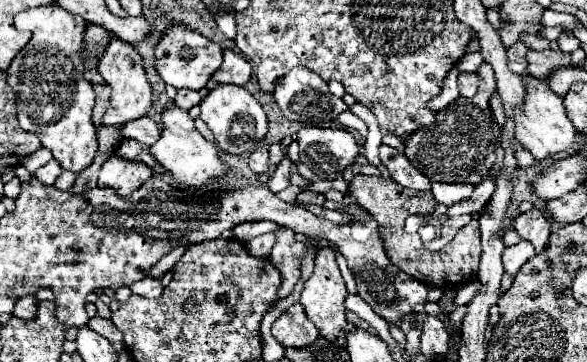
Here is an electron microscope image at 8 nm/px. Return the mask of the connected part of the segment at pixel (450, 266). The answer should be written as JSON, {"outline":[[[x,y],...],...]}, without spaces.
{"outline":[[[357,175],[349,181],[347,193],[355,199],[359,207],[363,207],[369,215],[373,215],[379,223],[379,235],[383,239],[383,247],[387,251],[387,257],[391,263],[407,273],[409,277],[421,281],[427,287],[439,287],[443,291],[455,289],[461,283],[471,281],[471,277],[477,277],[479,269],[479,257],[481,257],[481,241],[479,241],[479,225],[471,223],[455,235],[455,239],[445,245],[441,251],[429,251],[423,247],[421,239],[411,239],[407,233],[403,233],[403,221],[413,213],[433,213],[433,195],[429,191],[411,191],[407,187],[401,187],[395,181],[385,181],[383,177],[369,177],[369,175]]]}

